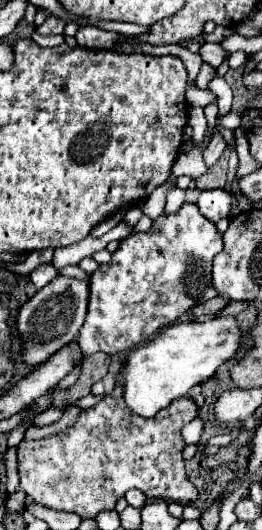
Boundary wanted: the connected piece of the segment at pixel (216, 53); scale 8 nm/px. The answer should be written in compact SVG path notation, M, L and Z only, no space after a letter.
M207 42L207 44L201 46L201 58L203 58L203 62L211 64L213 68L219 68L221 62L229 58L229 52L219 44L209 44Z

